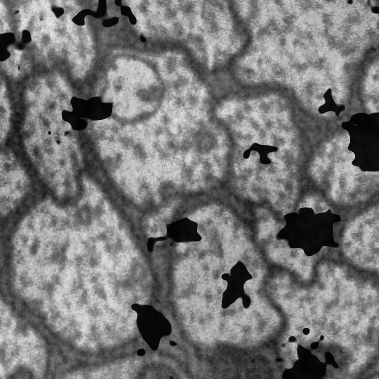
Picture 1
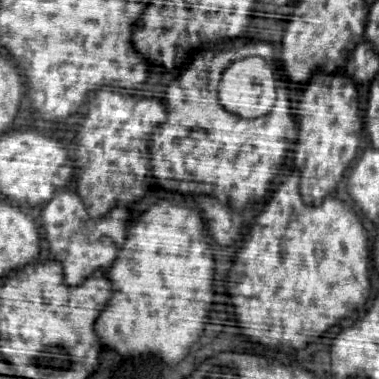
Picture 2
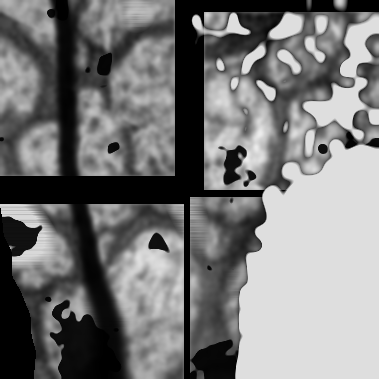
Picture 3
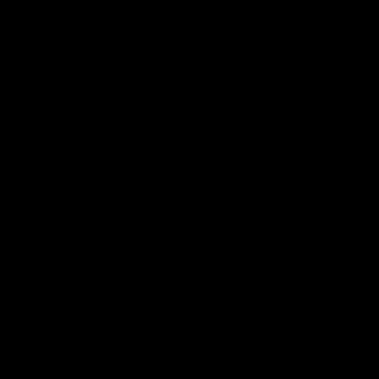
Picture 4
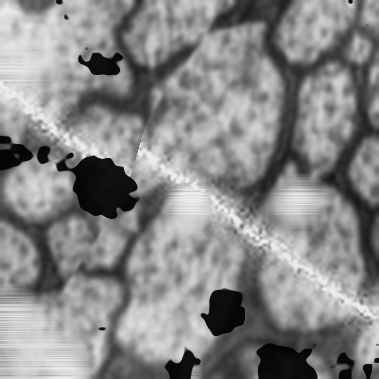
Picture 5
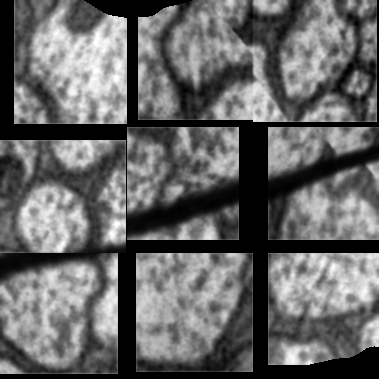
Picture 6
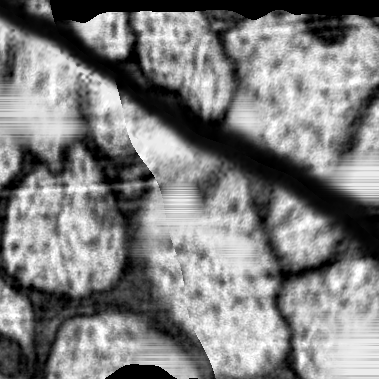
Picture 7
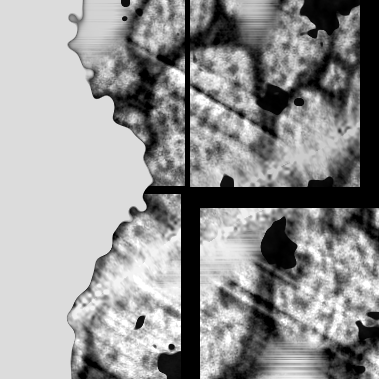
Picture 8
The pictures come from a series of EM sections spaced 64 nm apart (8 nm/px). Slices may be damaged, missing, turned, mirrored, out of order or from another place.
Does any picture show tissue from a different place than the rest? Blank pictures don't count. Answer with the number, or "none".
none

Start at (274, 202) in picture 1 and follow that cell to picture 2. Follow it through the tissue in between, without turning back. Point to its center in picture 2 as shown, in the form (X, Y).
(114, 142)

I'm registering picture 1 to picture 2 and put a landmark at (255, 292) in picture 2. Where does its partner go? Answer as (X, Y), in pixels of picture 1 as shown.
(123, 292)

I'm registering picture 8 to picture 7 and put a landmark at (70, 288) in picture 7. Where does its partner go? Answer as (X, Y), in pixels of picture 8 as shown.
(323, 344)

